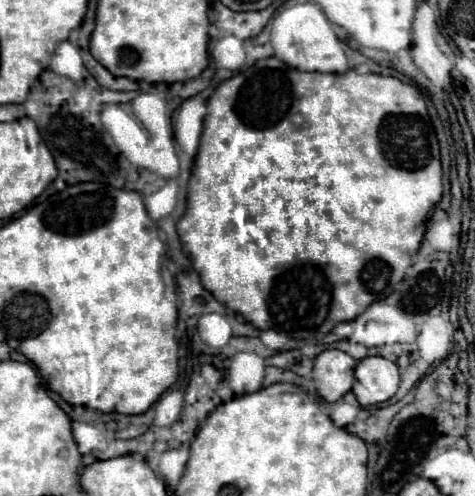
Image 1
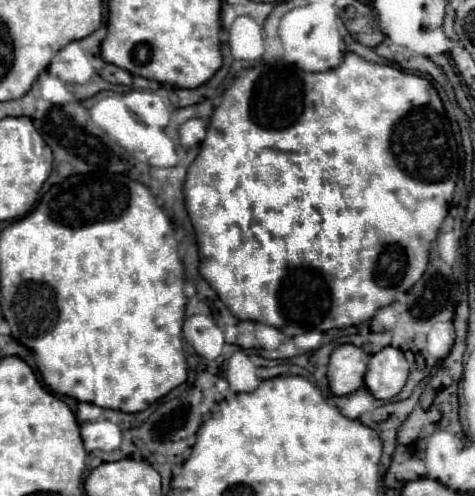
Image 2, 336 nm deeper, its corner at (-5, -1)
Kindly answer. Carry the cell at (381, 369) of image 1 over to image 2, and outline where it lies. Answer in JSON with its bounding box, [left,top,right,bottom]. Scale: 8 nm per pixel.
[364,347,408,399]

